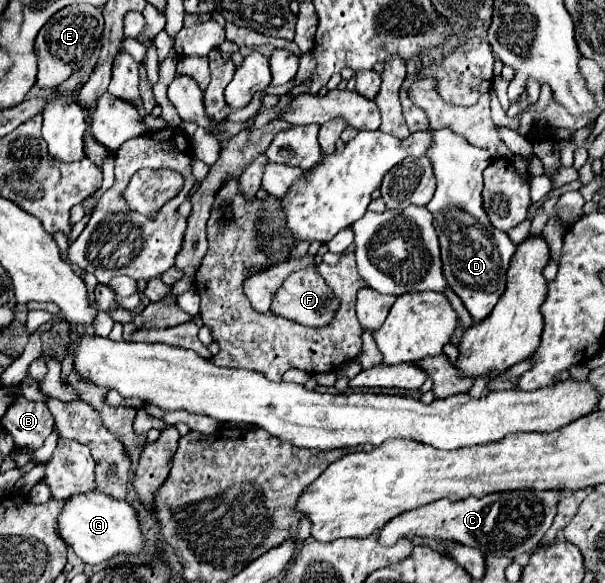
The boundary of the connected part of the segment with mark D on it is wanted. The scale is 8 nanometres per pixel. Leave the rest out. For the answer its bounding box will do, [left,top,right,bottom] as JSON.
[426,129,516,323]

